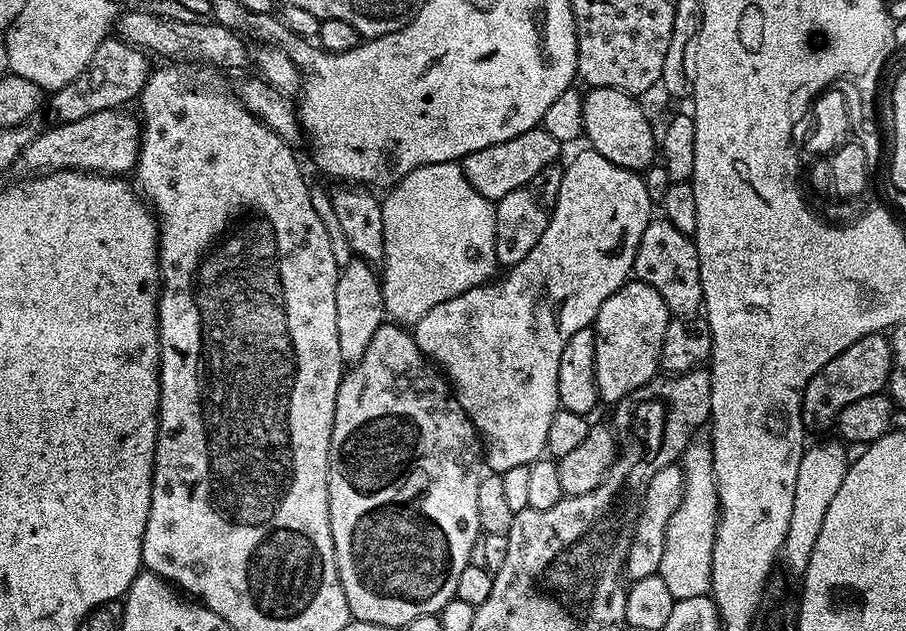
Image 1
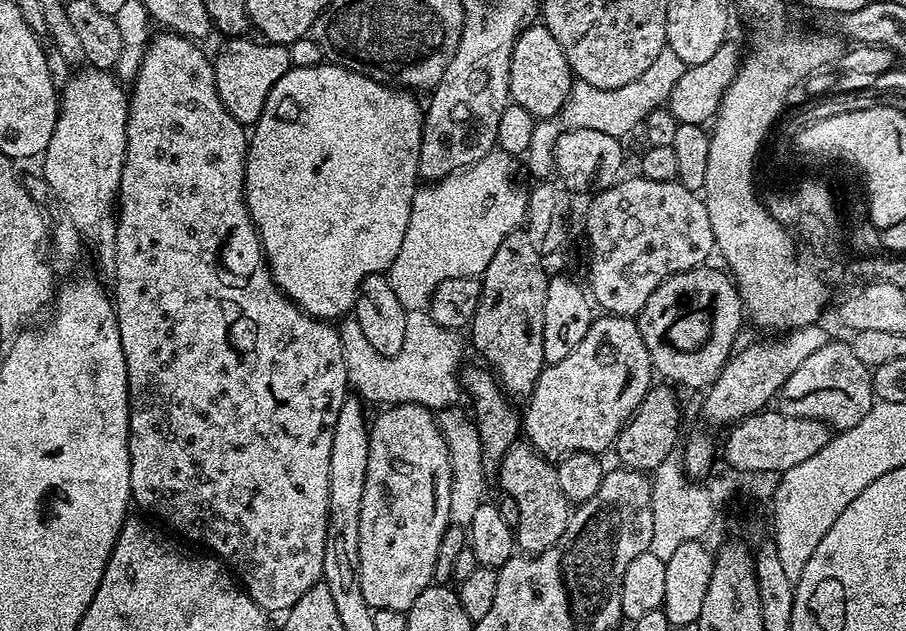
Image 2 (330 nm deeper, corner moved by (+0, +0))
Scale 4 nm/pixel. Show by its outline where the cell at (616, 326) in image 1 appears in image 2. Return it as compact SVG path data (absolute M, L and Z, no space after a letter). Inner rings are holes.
M597 315L593 319L590 330L586 330L586 338L582 338L582 342L578 342L578 346L571 354L566 354L566 358L562 358L562 362L554 362L541 370L540 377L536 379L536 384L532 387L532 391L526 400L526 403L528 403L528 413L525 411L522 416L523 435L526 437L527 443L531 444L540 455L549 458L563 458L570 452L595 452L597 454L604 454L607 448L609 451L615 445L616 435L624 429L625 424L636 413L638 406L644 401L644 395L648 393L653 383L654 369L652 359L646 350L646 342L642 342L639 323L631 316Z

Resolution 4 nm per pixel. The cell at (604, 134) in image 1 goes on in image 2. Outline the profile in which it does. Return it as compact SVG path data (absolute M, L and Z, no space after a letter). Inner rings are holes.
M533 23L516 39L510 58L508 95L511 103L530 110L537 121L550 120L564 109L573 83L572 67L566 62L566 54L562 54L562 46L554 42L554 34L550 34L543 23Z

